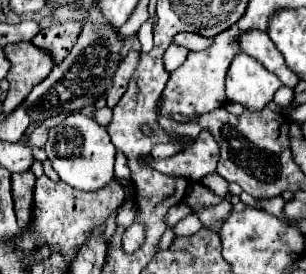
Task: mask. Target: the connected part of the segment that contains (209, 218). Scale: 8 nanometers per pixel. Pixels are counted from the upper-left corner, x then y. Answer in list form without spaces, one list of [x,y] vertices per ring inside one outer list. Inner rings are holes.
[[[224,199],[222,203],[218,203],[218,205],[214,205],[214,207],[204,207],[204,209],[200,209],[196,215],[198,215],[200,221],[204,223],[204,227],[208,227],[210,231],[220,231],[222,219],[228,217],[230,209],[232,209],[230,201]]]

